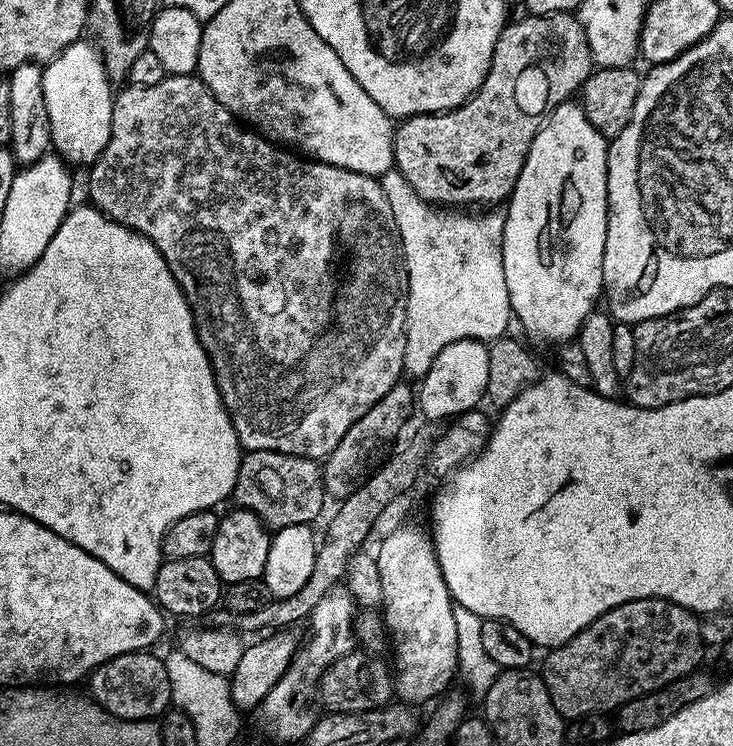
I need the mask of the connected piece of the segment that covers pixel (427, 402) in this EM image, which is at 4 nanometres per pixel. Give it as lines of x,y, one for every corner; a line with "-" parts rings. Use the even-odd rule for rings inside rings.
482,340
450,342
434,358
430,370
418,384
418,412
428,420
451,421
464,412
481,407
488,390
490,354
488,344
-
481,400
481,404
480,404

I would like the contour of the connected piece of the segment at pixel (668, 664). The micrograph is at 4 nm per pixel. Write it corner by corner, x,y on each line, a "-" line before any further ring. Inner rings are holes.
655,596
614,606
614,610
590,622
590,626
574,634
574,638
551,649
545,655
548,657
544,660
542,675
546,690
550,694
550,702
554,702
554,710
558,710
558,714
563,716
565,721
569,721
582,714
615,713
616,709
626,702
642,694
650,694
650,690
658,690
686,674
697,671
701,667
700,659
703,658
704,652
706,653
706,645
700,637
700,620
697,613

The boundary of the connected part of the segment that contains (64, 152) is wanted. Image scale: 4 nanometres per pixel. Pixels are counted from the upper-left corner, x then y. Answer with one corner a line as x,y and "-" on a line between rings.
87,39
75,40
47,61
43,70
42,94
46,94
46,114
50,114
52,148
72,164
90,166
106,150
112,129
114,84
106,74
100,50

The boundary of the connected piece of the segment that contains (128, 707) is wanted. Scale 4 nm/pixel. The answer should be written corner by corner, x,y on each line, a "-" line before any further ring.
152,650
127,652
98,666
87,677
87,695
117,720
152,720
169,711
174,685
168,677
167,663
154,653

